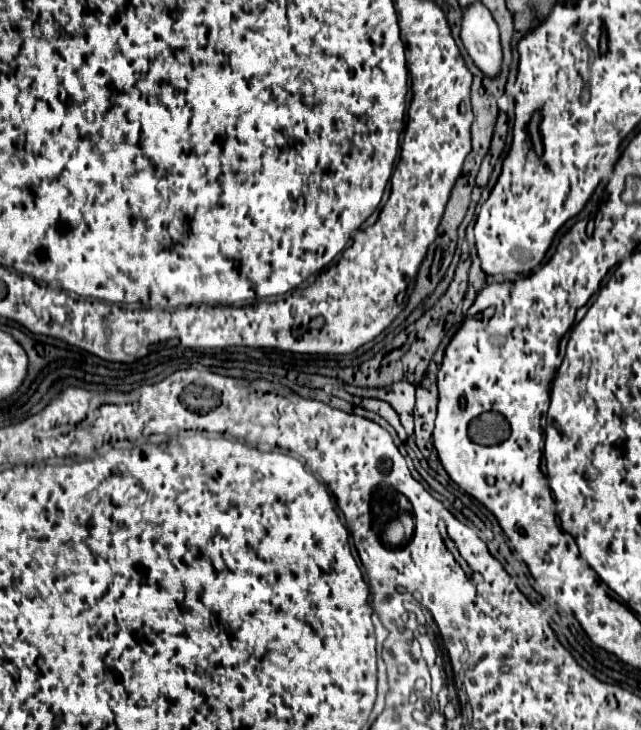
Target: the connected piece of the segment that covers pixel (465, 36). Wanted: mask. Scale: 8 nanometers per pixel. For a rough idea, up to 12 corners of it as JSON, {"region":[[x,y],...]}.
{"region":[[481,4],[463,10],[461,40],[475,66],[501,74],[501,38]]}

